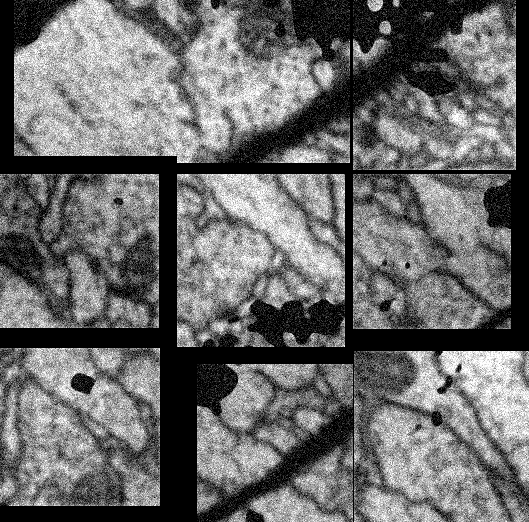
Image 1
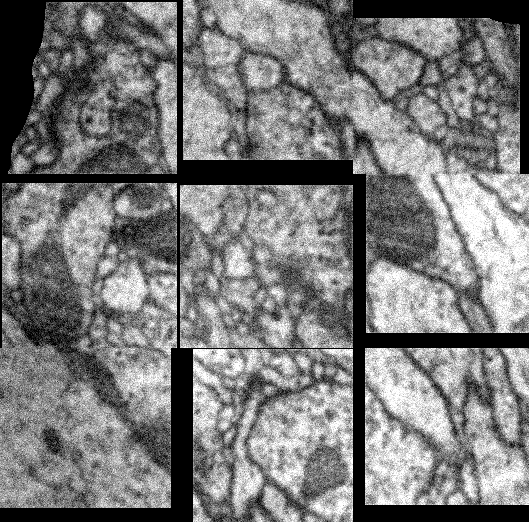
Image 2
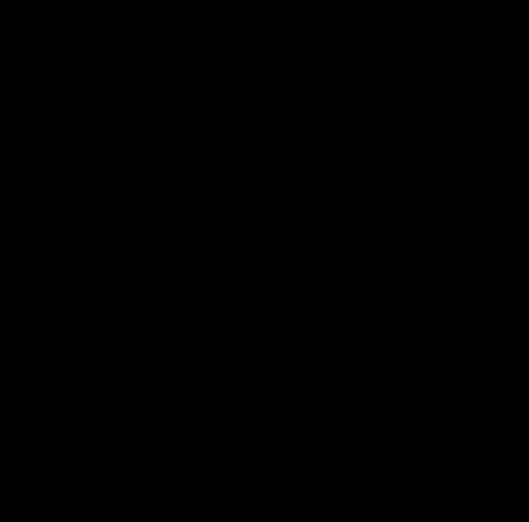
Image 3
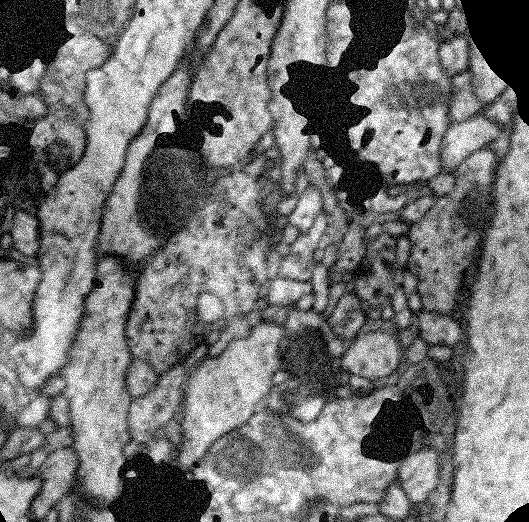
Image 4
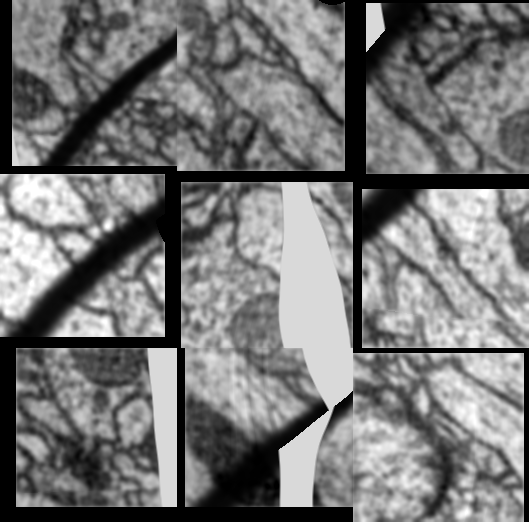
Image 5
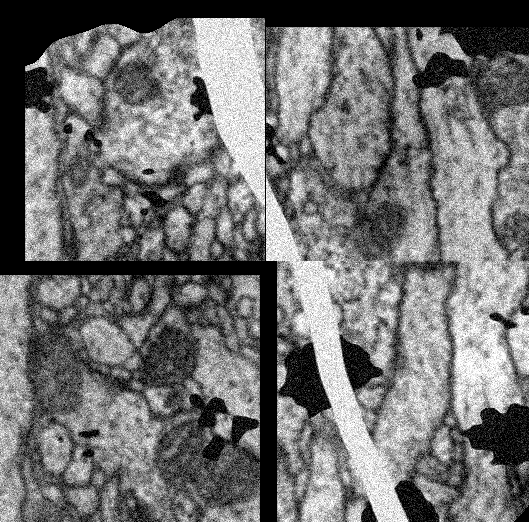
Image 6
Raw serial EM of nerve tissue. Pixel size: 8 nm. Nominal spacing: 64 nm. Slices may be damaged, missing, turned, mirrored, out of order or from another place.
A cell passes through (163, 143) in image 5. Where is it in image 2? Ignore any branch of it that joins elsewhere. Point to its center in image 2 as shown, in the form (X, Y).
(278, 331)

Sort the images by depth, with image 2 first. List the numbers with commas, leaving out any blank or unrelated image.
2, 4, 1, 6, 5

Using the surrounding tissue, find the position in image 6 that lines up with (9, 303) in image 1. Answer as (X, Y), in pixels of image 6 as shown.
(30, 154)

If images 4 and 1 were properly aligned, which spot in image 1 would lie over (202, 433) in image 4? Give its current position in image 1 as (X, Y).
(126, 483)

